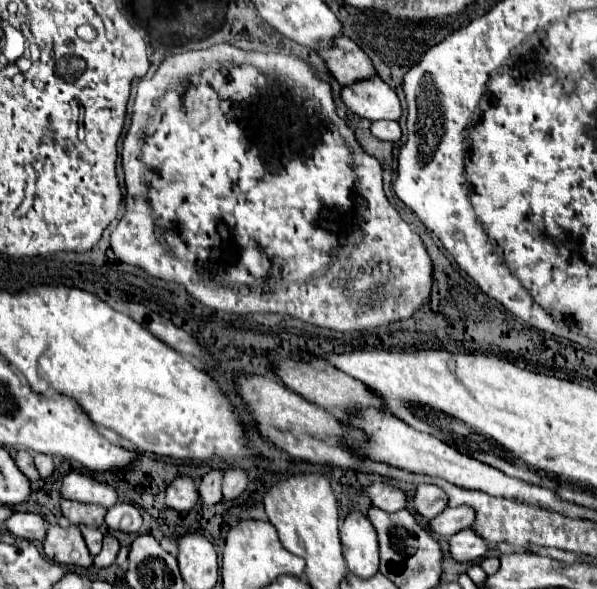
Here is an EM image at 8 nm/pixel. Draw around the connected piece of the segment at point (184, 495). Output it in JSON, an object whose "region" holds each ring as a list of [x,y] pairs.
{"region":[[[180,476],[172,480],[166,490],[166,506],[176,512],[188,512],[198,502],[198,488],[190,476]]]}

